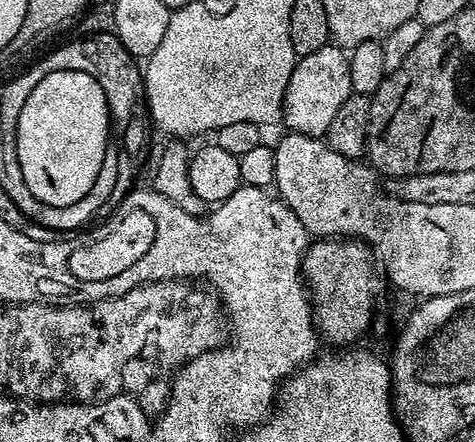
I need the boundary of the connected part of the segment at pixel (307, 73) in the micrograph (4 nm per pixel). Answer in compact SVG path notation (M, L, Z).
M331 42L324 44L318 50L297 59L284 90L282 124L285 124L285 129L300 132L303 136L323 137L334 113L350 95L353 95L353 90L345 49Z

